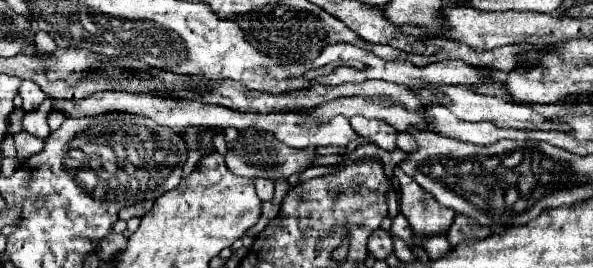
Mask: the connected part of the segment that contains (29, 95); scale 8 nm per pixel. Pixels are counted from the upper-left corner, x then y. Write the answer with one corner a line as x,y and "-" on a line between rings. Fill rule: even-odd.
22,80
18,92
20,92
22,100
24,100
24,112
32,112
32,110
36,110
36,108
48,98
48,96
40,90
40,86
34,84
32,80

